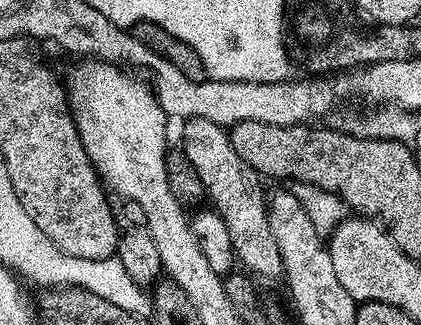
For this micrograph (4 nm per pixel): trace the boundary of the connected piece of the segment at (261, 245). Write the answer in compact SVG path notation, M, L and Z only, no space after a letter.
M189 119L183 127L182 150L187 153L187 159L194 165L199 180L203 183L205 194L209 201L212 201L213 210L216 210L225 221L237 260L251 274L256 273L264 279L281 278L281 255L278 253L273 234L270 233L266 195L263 195L260 187L261 178L242 161L238 153L234 153L228 135L218 124L205 119Z

